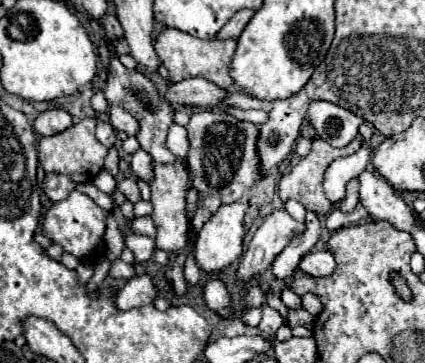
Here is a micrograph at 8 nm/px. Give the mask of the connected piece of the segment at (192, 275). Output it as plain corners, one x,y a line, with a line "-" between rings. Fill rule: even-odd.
190,253
188,255
188,259
186,259
186,265
184,265
184,277
186,277
186,281
188,281
188,285
198,285
198,281
200,281
200,269
196,267
196,261
194,261
194,253

